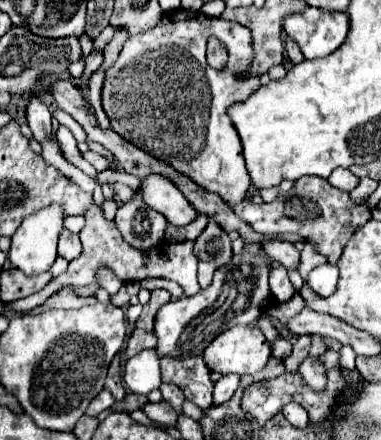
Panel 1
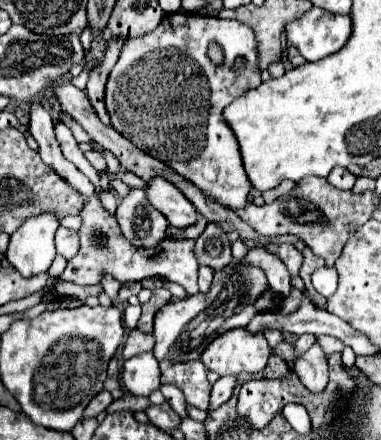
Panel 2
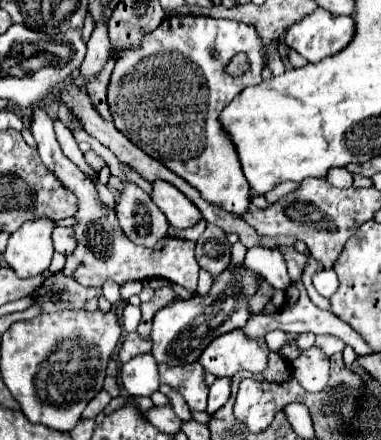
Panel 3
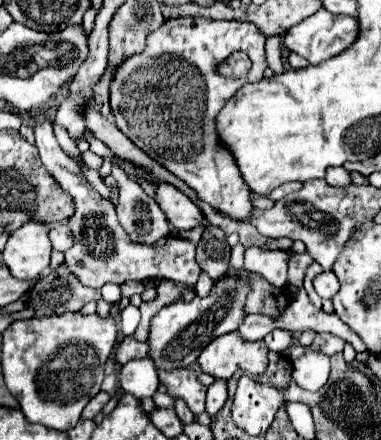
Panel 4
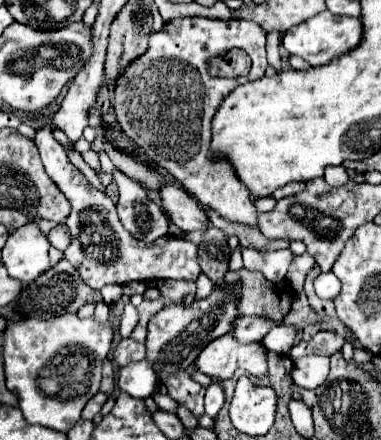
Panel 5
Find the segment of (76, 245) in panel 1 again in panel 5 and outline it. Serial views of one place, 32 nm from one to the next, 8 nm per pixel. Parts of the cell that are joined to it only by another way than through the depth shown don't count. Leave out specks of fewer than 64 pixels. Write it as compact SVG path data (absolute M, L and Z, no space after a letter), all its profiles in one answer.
M60 224L60 226L52 228L52 230L48 232L48 240L50 240L50 244L52 244L54 248L58 248L58 250L64 252L64 250L68 248L68 244L70 244L68 226L66 226L66 224Z

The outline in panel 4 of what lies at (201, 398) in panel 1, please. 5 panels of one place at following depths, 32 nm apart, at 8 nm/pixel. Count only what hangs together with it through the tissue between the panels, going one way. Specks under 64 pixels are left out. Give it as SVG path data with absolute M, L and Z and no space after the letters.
M176 368L172 372L160 372L160 382L168 386L172 396L182 398L194 414L204 412L206 404L206 386L198 380L200 368Z

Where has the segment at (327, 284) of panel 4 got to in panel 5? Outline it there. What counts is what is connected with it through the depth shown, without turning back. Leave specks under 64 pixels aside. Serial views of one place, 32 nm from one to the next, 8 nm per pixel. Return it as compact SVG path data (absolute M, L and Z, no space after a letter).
M332 272L320 274L320 276L314 280L314 290L316 290L316 294L318 294L320 298L332 300L332 298L336 298L338 292L340 292L340 280L338 280Z

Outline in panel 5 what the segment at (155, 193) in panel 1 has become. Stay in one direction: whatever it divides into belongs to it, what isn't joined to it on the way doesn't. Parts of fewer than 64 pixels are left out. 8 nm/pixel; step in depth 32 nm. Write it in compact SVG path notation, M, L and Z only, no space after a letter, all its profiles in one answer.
M166 184L158 190L162 208L168 214L170 222L176 224L182 232L192 232L192 230L206 230L208 228L208 218L200 204L182 188L174 184Z

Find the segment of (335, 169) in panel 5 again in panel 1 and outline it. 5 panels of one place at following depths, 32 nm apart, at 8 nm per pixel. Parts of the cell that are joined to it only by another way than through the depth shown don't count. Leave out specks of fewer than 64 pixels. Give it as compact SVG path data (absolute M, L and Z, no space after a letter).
M336 168L336 170L332 172L332 176L328 178L328 182L330 182L332 186L340 188L340 190L346 190L346 192L350 192L350 190L354 190L354 188L358 186L358 176L354 176L350 170Z

